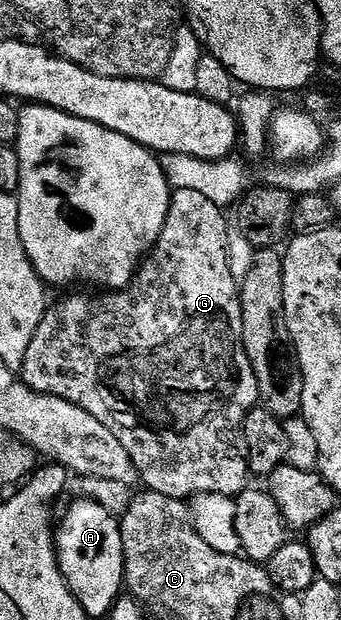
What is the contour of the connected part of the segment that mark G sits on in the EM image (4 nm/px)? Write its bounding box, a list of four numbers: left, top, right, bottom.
[19,190,261,499]

